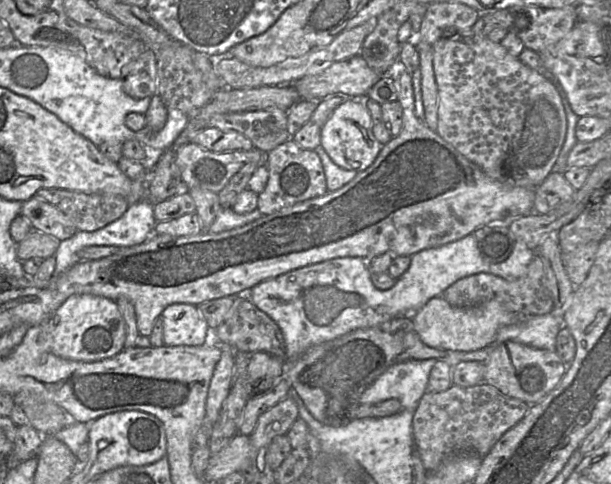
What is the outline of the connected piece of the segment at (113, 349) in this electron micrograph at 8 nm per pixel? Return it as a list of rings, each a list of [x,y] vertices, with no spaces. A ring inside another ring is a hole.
[[[92,294],[67,298],[48,319],[50,350],[58,357],[82,362],[111,358],[124,349],[126,324],[115,300]]]

